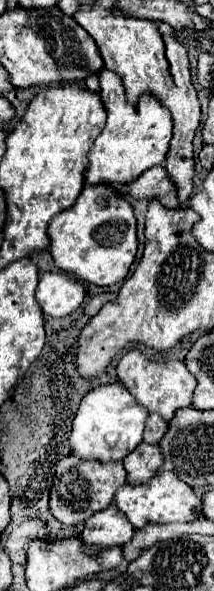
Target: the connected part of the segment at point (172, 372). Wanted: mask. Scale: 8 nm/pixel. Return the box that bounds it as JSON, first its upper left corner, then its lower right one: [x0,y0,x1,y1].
[117,348,197,422]

